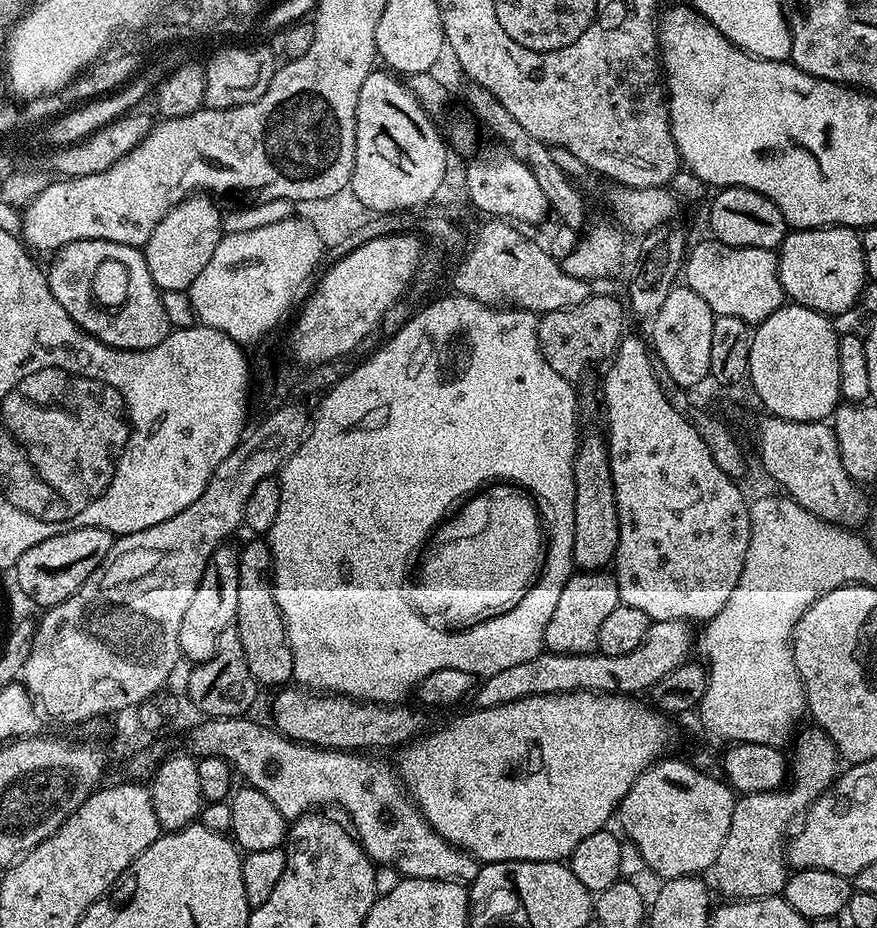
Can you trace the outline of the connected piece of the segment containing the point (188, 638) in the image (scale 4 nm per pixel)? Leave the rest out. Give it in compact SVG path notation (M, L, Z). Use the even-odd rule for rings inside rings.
M221 546L214 550L202 578L198 582L198 590L194 590L194 598L186 610L186 618L182 618L182 626L178 632L180 655L185 661L192 660L193 665L214 658L218 650L220 632L233 627L238 610L238 562L239 551L234 547Z

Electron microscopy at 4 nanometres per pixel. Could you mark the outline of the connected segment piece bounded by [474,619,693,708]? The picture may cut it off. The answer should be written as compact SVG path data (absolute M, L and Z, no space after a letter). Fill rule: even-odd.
M684 620L651 621L646 637L638 644L637 649L626 655L608 656L591 652L578 656L547 650L539 652L526 662L518 662L518 666L509 666L507 670L498 670L498 674L483 677L474 692L475 707L506 706L522 698L577 690L605 695L640 694L636 692L652 689L677 667L687 663L692 646L691 628L693 627Z

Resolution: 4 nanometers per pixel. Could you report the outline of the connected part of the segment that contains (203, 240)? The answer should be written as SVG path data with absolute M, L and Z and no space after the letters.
M206 194L190 195L181 204L175 204L166 214L166 218L162 218L158 226L154 226L154 234L150 234L142 251L146 258L146 266L150 270L150 278L154 278L161 292L170 290L187 292L194 278L202 274L206 262L210 262L210 257L214 255L214 246L218 246L222 235L222 212L221 209L216 209L215 203L217 204L217 201Z

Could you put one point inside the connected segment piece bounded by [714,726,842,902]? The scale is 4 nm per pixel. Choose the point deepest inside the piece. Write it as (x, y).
(752, 864)

